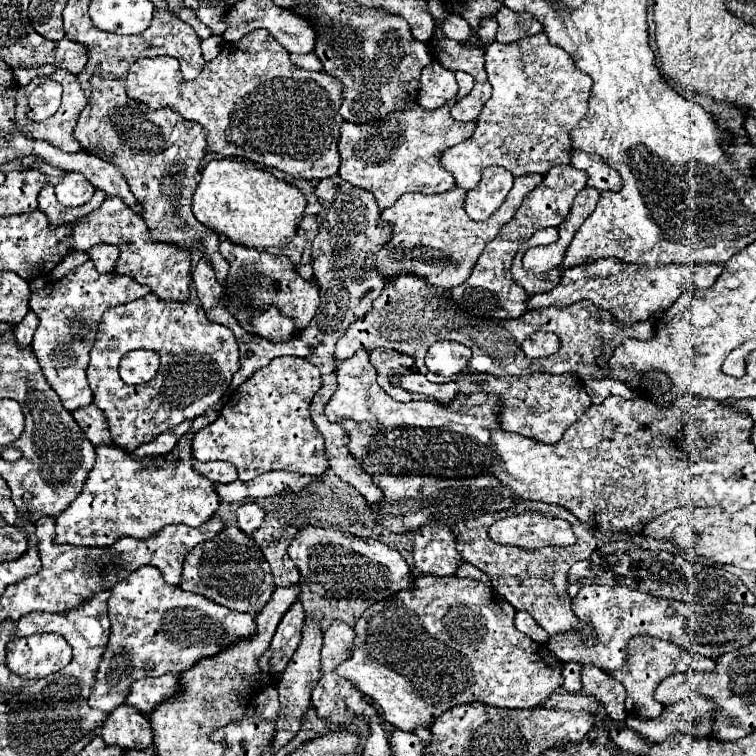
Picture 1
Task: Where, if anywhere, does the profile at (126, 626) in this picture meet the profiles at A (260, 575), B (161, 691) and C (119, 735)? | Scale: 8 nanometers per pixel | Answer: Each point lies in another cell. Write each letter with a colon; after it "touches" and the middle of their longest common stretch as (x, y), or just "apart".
A: touches (214, 601)
B: touches (146, 677)
C: touches (116, 707)

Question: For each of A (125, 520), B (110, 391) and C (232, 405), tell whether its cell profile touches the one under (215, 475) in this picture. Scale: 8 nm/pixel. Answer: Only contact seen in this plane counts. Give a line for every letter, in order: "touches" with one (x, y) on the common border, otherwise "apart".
A: touches (201, 473)
B: apart
C: touches (219, 460)

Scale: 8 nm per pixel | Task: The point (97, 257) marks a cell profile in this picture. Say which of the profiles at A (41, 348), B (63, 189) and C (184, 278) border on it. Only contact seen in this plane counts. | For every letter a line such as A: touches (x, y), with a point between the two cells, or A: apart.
A: touches (97, 269)
B: apart
C: touches (111, 245)

